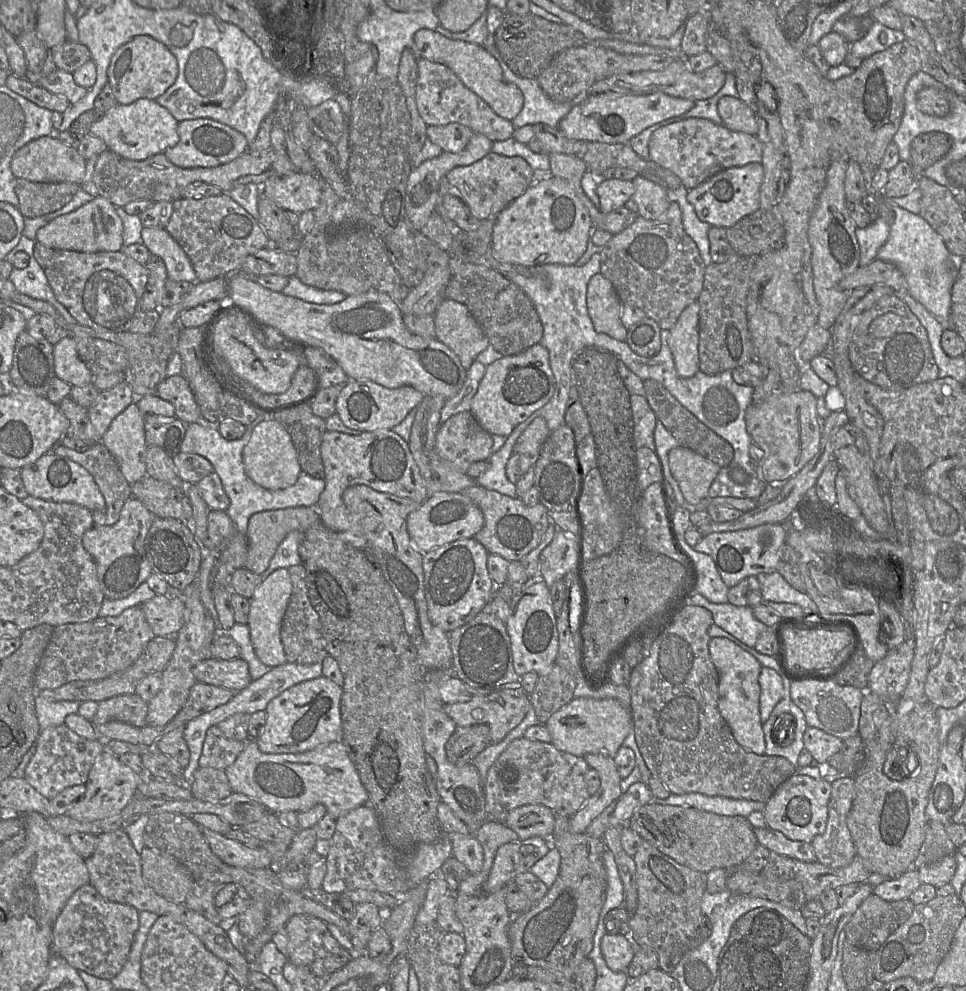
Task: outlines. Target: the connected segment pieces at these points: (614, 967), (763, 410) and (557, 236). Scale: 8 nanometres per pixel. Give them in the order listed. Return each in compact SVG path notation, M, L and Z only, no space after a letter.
M607 934L601 941L603 958L613 972L626 972L636 952L629 936Z
M799 388L794 392L773 393L760 403L751 403L746 409L745 420L753 443L763 451L759 475L766 483L785 483L812 460L820 449L822 424L817 414L817 397L810 391Z
M552 176L528 189L495 217L492 256L499 262L526 267L545 264L575 265L587 248L592 222L572 186Z

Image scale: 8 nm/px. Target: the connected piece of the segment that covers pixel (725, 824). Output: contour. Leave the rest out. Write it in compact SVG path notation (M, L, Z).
M649 802L637 808L627 826L677 863L705 874L718 868L738 867L758 844L755 828L746 817L727 816L656 802Z

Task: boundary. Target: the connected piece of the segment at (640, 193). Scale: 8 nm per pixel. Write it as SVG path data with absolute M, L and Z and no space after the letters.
M639 175L632 182L635 187L632 199L637 204L639 217L656 220L667 212L671 203L667 195L668 188Z

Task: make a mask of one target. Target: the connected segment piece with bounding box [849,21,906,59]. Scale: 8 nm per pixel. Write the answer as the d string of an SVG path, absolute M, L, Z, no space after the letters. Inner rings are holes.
M874 21L867 34L849 45L852 56L866 59L877 52L906 40L903 30L891 29L878 21Z

